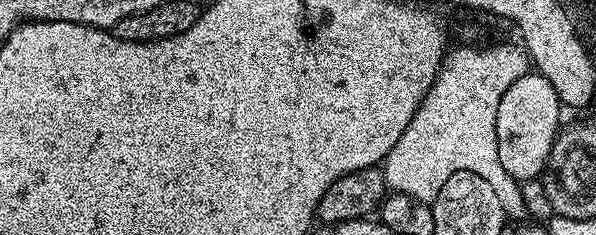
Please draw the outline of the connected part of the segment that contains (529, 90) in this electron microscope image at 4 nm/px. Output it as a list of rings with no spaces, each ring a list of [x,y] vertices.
[[[529,73],[505,89],[501,105],[497,105],[497,154],[501,156],[501,165],[505,165],[505,173],[509,173],[512,180],[539,179],[544,174],[551,146],[561,130],[559,111],[561,104],[557,89],[553,89],[541,74]]]

